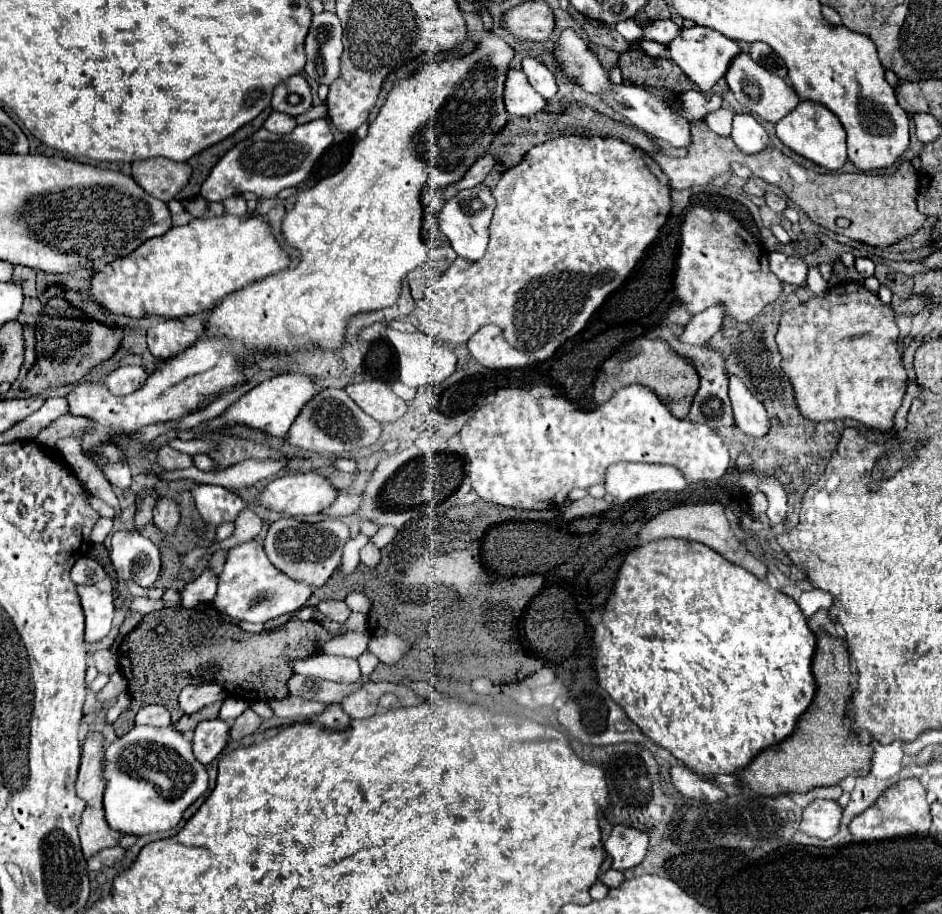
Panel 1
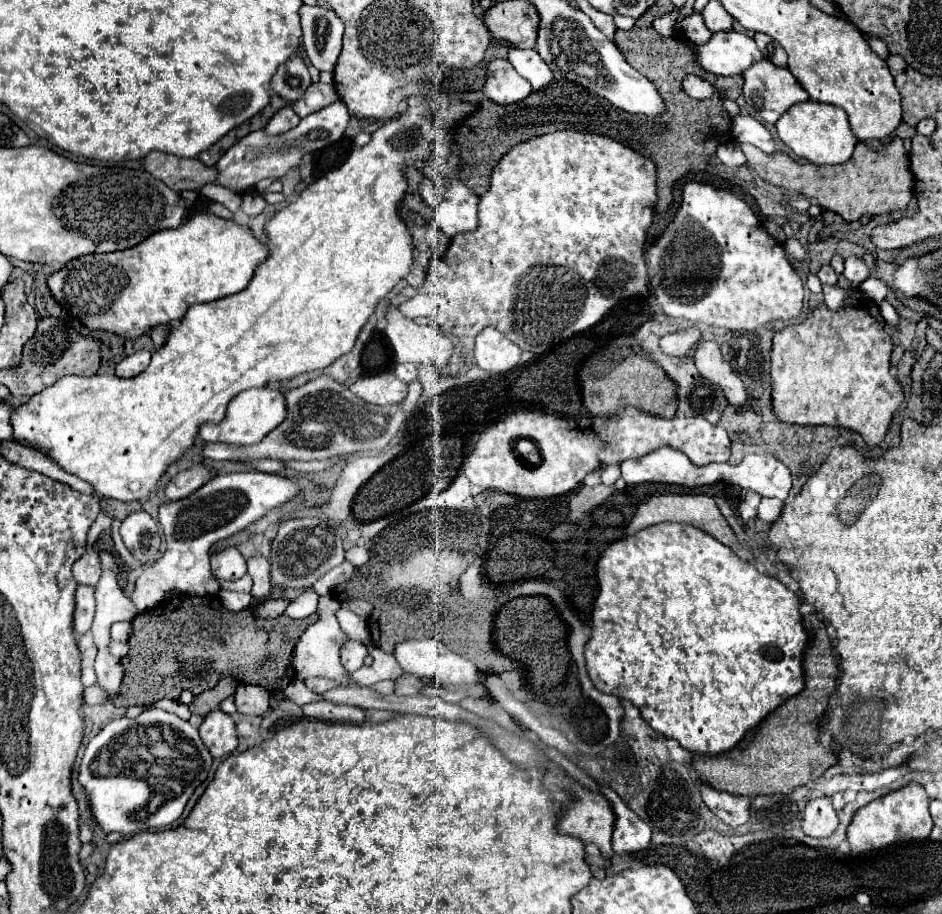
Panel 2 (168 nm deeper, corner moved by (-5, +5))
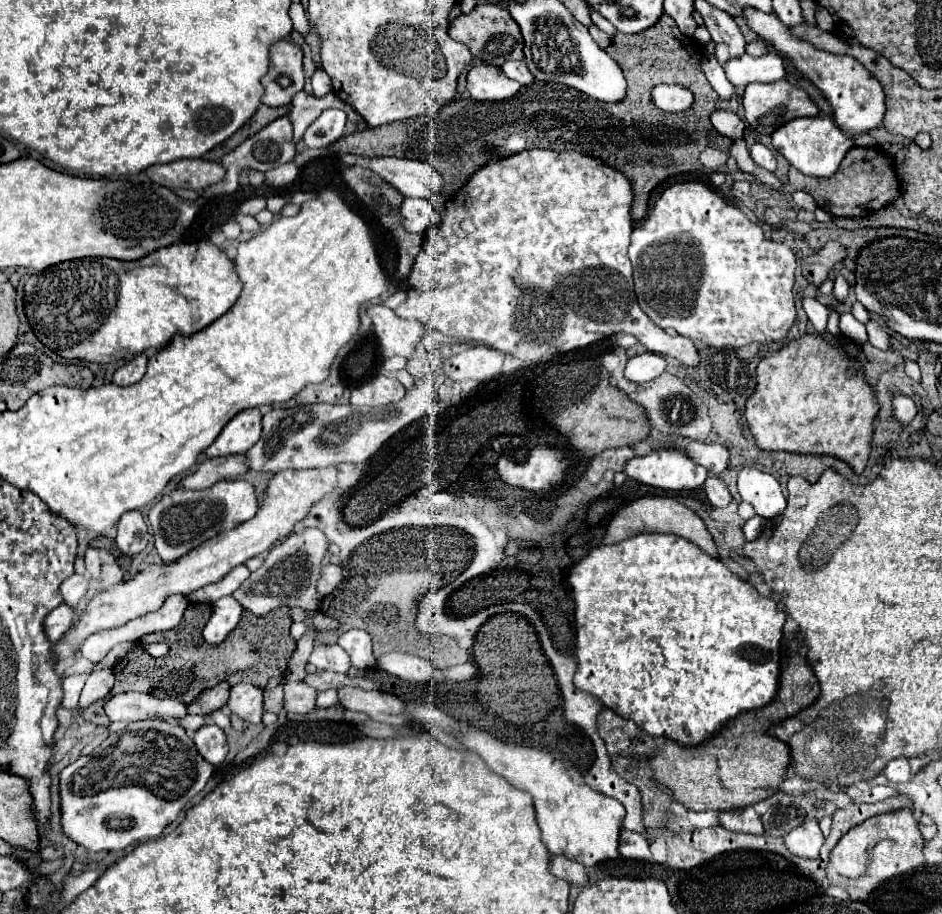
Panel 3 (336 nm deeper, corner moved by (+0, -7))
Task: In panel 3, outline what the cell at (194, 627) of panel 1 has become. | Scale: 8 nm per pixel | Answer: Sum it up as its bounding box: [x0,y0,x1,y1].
[114,602,296,704]

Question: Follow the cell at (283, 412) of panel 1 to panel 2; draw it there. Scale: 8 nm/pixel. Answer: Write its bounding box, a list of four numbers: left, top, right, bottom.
[199,388,287,444]

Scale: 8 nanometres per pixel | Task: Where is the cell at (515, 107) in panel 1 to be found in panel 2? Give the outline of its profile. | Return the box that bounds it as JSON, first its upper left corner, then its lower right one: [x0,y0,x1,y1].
[481,58,531,104]

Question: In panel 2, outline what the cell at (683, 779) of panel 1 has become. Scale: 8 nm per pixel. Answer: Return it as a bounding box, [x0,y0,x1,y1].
[701,784,751,826]

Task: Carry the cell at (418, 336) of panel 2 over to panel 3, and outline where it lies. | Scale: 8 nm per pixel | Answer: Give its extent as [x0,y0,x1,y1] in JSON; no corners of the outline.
[366,306,424,358]

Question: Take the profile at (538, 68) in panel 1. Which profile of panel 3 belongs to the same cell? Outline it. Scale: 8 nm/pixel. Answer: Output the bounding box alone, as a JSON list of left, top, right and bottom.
[502,60,534,86]

